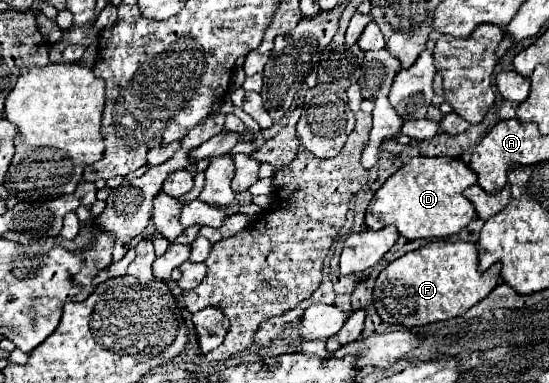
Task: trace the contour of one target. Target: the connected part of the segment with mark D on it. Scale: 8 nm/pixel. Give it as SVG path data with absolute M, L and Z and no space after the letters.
M416 156L376 190L366 210L366 226L380 230L392 224L406 240L458 234L476 216L472 202L462 196L472 184L476 184L476 174L462 160L448 156Z

